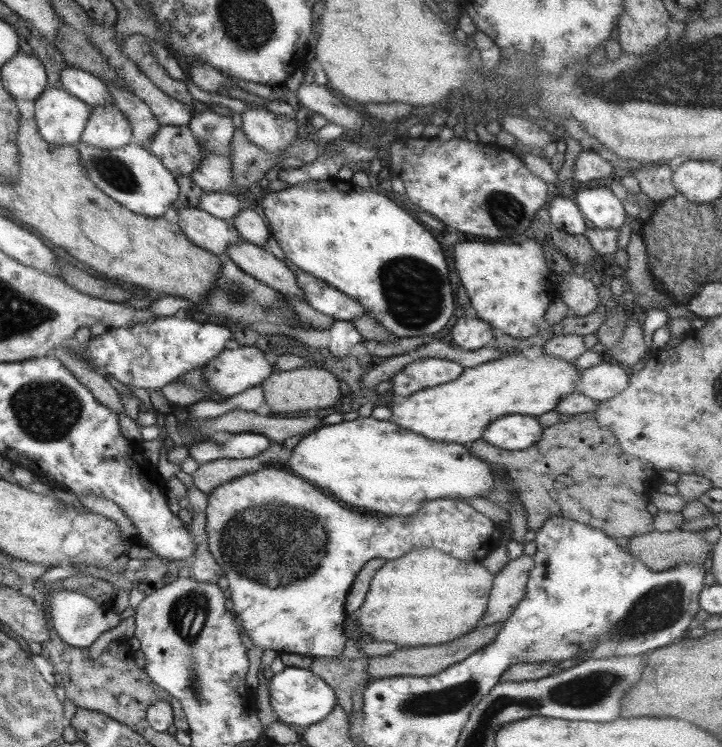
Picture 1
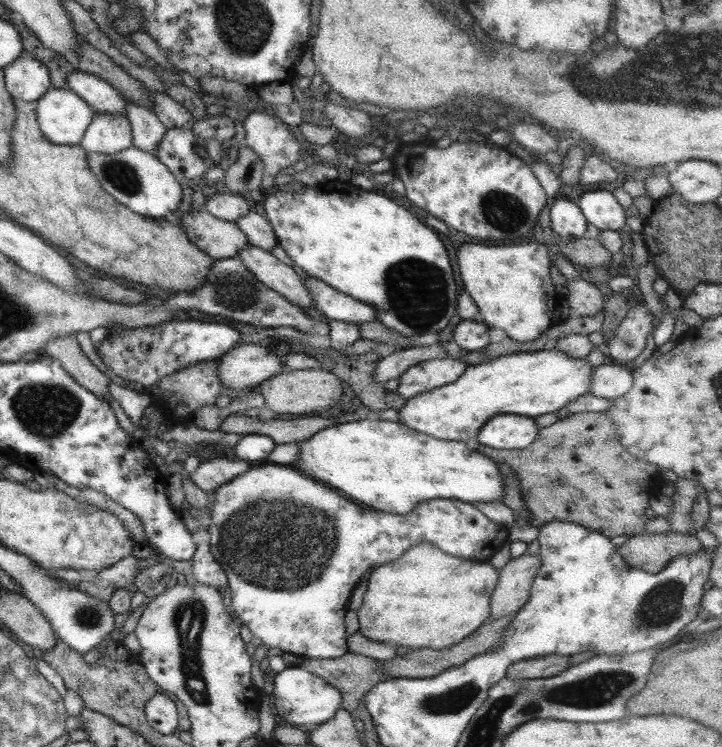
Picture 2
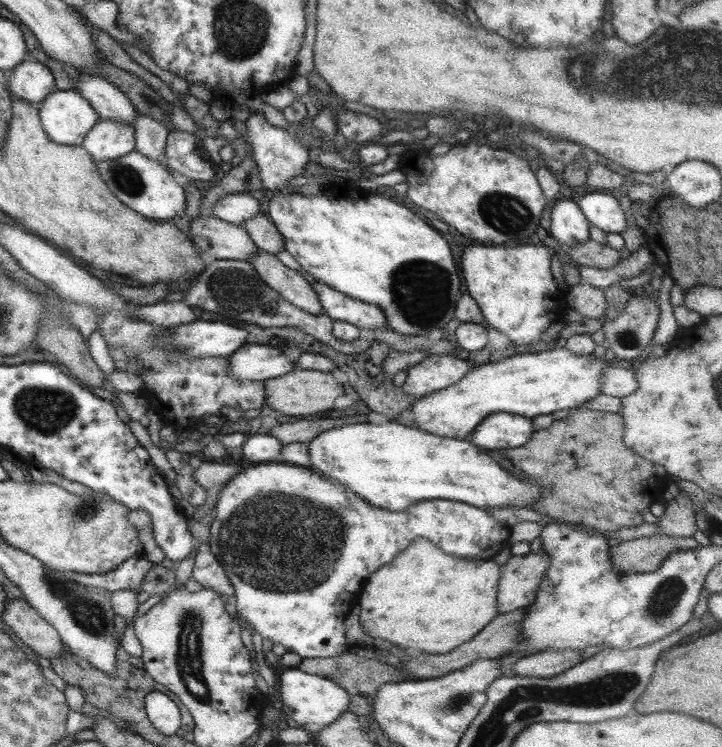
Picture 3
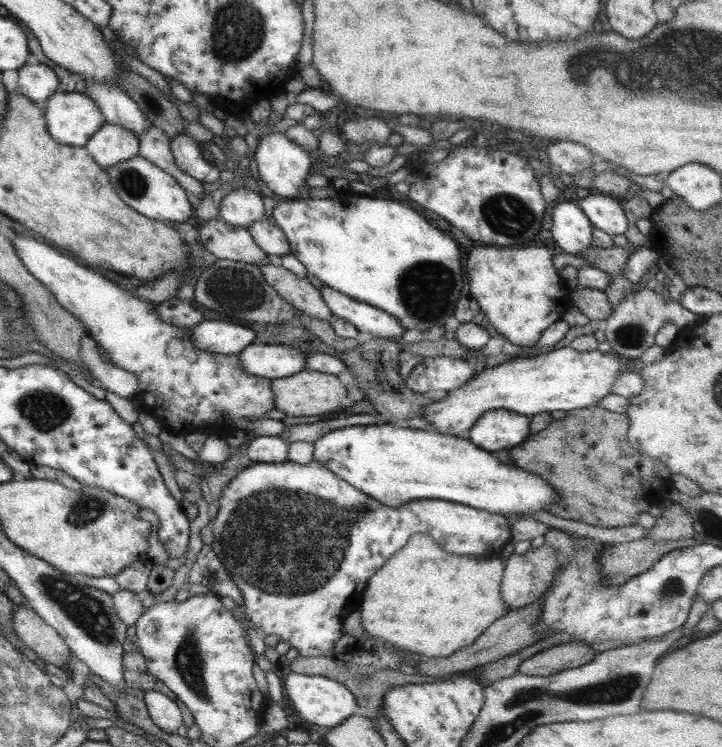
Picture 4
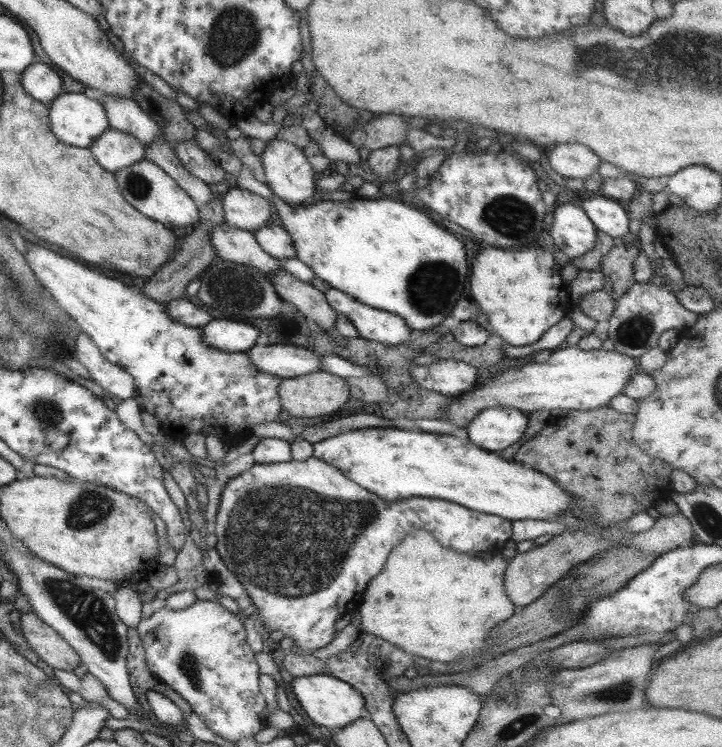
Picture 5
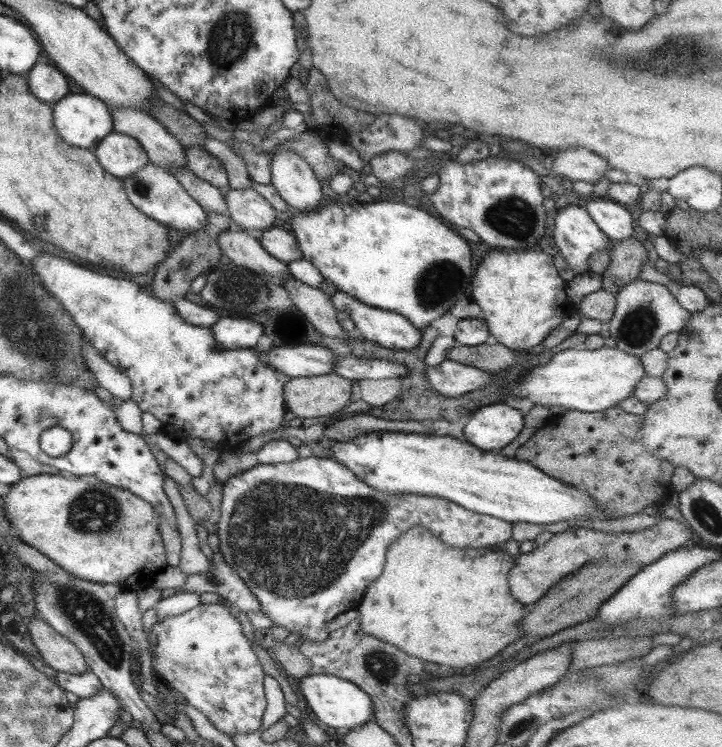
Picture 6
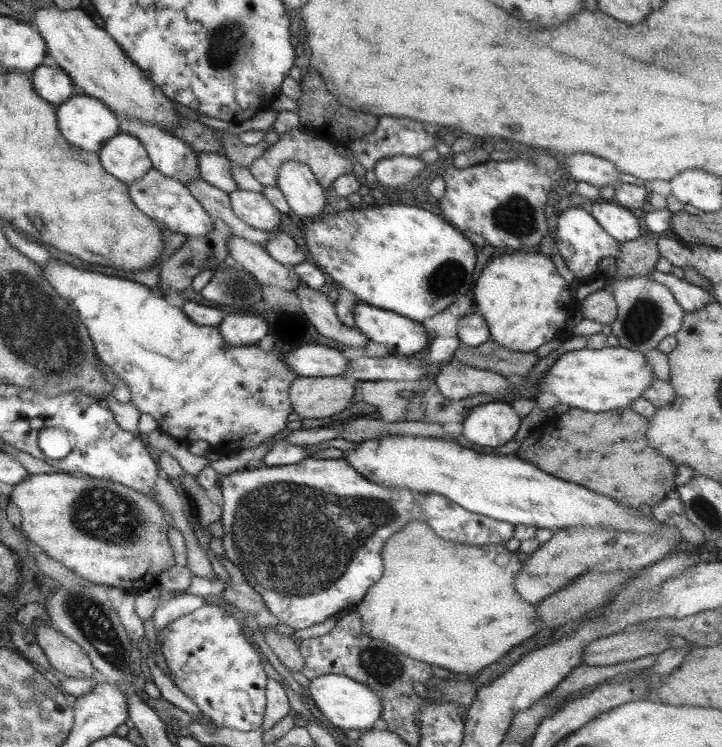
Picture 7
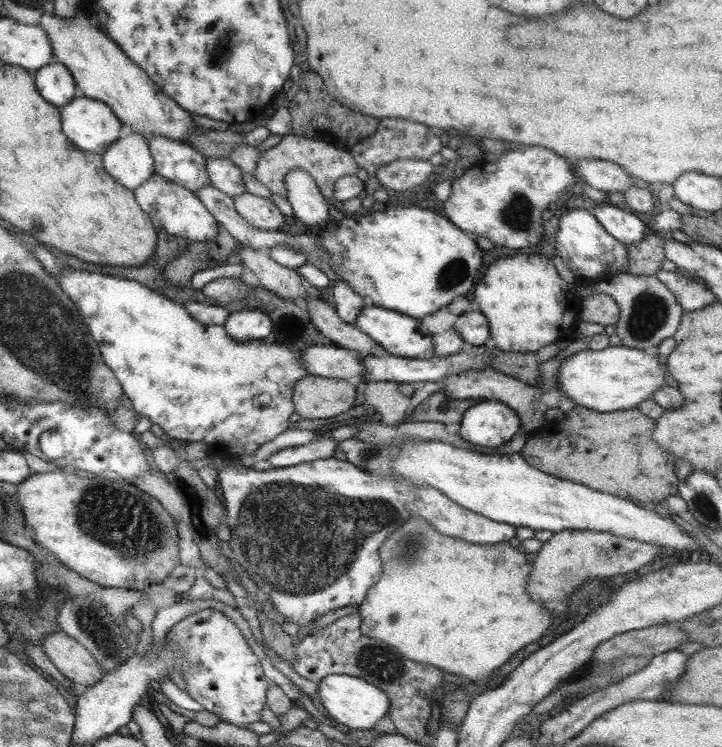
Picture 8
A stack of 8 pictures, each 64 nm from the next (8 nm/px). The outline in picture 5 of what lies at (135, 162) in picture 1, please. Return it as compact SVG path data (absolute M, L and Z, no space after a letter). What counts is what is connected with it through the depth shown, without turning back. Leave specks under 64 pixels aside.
M143 158L125 168L113 171L112 175L125 202L143 216L169 227L172 225L195 227L198 223L198 207L193 204L185 191L155 163Z

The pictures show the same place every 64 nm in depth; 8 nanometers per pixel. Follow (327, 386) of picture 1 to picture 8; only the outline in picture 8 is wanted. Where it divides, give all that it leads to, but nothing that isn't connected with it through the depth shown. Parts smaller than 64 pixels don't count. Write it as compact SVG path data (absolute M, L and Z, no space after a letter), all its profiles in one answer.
M305 376L293 385L290 401L300 418L331 418L353 406L355 383Z

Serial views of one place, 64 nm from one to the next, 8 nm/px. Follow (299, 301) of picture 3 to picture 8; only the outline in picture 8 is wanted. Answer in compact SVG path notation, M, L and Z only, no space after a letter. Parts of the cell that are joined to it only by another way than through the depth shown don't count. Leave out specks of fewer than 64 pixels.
M307 297L304 300L307 314L313 326L331 340L338 348L349 349L360 354L361 358L372 356L372 350L377 346L376 342L369 339L354 324L343 322L335 312L335 309L327 305L319 297Z

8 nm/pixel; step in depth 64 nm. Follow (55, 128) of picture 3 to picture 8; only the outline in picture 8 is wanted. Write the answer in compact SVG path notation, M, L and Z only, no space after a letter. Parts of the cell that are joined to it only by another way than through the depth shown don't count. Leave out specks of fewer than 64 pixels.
M77 95L59 108L62 133L79 150L99 156L118 140L120 120L101 101Z

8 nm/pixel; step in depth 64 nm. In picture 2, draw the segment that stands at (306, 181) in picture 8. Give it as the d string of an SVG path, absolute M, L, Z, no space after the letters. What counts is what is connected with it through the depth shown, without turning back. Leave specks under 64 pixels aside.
M258 110L247 113L242 120L245 131L245 142L263 161L263 180L261 190L265 186L273 186L273 176L280 172L291 172L291 164L295 160L303 159L300 147L295 146L289 125L278 118Z

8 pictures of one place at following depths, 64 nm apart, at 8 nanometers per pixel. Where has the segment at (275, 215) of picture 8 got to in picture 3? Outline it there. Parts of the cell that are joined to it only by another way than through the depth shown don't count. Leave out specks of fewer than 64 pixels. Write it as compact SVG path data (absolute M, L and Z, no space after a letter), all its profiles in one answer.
M233 193L219 197L210 208L213 216L229 224L241 225L243 220L257 215L259 201L248 193Z

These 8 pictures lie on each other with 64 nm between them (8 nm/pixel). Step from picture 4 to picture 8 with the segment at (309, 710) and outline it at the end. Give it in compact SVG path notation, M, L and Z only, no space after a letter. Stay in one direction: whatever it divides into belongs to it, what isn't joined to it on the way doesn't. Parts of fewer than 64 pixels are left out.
M328 674L317 682L317 698L332 720L345 731L370 730L387 712L387 695L375 685L346 674Z

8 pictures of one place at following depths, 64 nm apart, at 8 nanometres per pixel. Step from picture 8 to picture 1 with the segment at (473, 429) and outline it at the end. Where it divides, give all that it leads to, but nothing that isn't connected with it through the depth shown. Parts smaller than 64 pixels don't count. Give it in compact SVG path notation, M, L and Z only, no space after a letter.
M506 415L492 420L481 439L494 447L516 451L535 444L541 433L542 426L535 417Z

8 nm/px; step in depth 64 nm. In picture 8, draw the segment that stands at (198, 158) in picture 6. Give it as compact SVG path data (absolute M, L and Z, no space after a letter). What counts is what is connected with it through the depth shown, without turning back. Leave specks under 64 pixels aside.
M204 157L204 169L208 184L227 196L235 196L244 191L240 170L227 157Z

